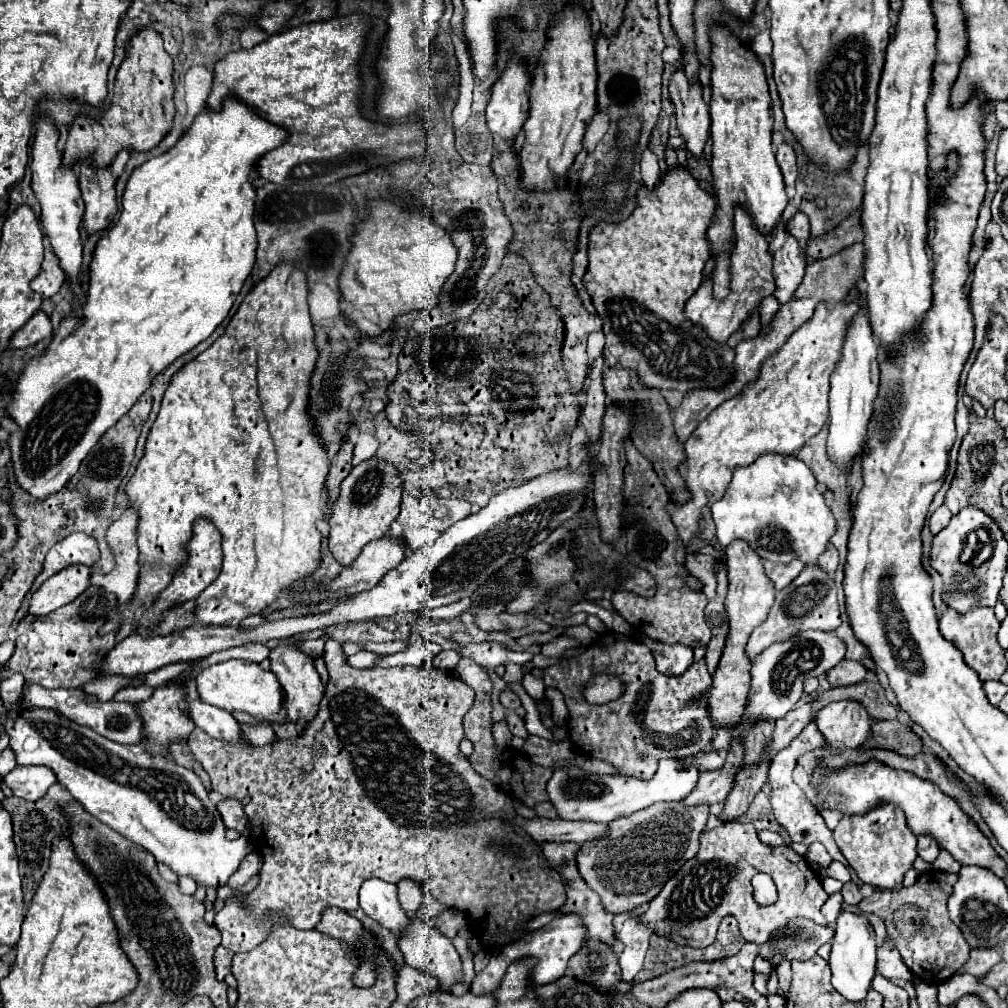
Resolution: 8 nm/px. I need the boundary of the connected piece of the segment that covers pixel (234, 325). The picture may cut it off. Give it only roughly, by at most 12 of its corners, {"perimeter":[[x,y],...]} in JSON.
{"perimeter":[[276,264],[170,382],[126,484],[144,608],[222,534],[198,624],[318,570],[306,276]]}

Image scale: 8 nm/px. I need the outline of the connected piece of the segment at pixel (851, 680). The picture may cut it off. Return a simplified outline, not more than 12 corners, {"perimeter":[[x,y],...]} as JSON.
{"perimeter":[[842,660],[826,674],[830,686],[850,686],[864,680],[860,662]]}

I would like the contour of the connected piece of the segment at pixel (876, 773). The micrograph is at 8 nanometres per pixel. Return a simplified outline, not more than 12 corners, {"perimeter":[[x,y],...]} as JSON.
{"perimeter":[[876,760],[818,768],[816,796],[842,814],[898,804],[962,866],[1006,878],[988,838],[934,784]]}

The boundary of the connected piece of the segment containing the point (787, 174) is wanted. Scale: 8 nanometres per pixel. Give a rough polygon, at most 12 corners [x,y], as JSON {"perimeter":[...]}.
{"perimeter":[[782,142],[776,150],[786,186],[796,180],[796,152]]}

